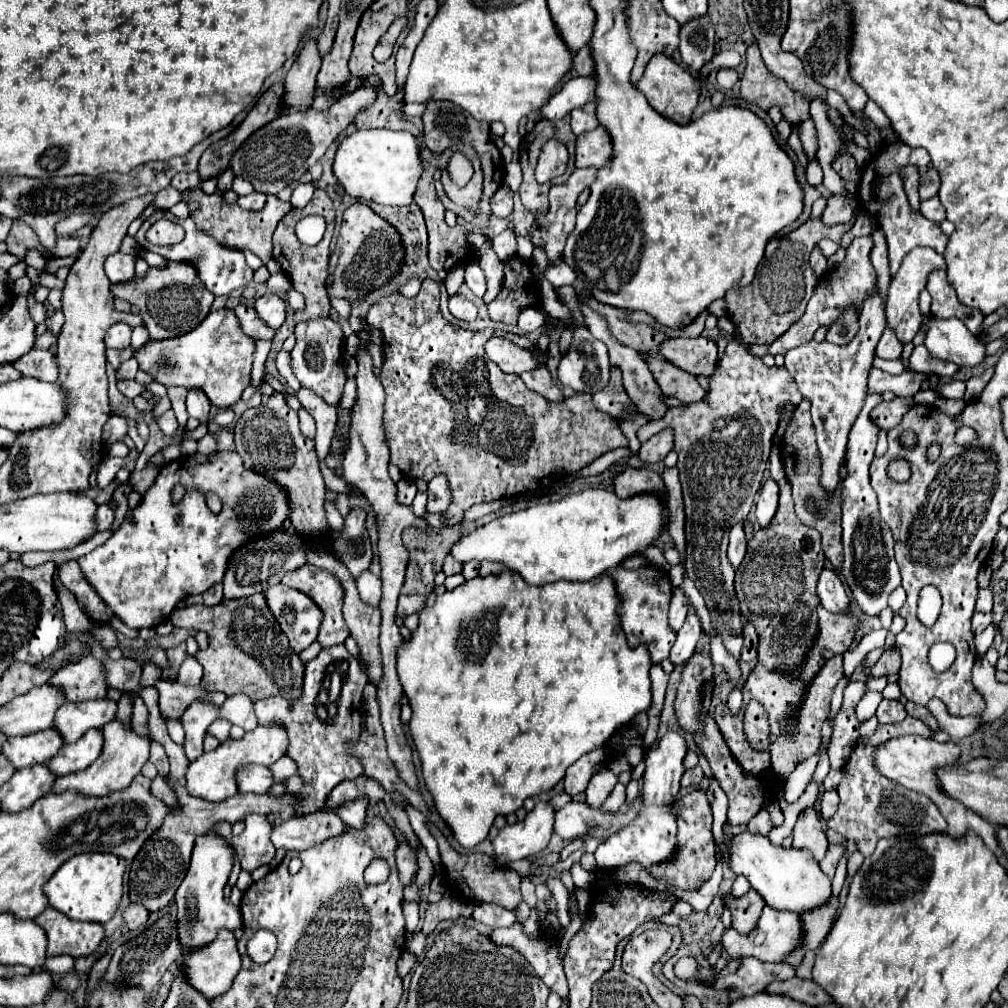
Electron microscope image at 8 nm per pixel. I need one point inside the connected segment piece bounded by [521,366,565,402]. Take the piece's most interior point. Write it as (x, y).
(540, 380)

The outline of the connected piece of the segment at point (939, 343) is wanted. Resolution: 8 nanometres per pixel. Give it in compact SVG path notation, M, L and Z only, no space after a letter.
M933 316L925 318L925 348L931 356L947 362L955 362L957 366L979 366L985 360L985 346L973 336L959 318L937 320Z

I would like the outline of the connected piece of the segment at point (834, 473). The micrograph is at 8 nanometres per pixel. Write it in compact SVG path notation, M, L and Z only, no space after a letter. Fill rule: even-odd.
M879 288L867 292L867 298L863 302L861 314L859 314L859 334L853 338L847 346L835 346L829 342L807 342L803 346L791 348L785 354L785 368L797 382L801 394L811 402L811 418L817 430L817 446L821 456L821 488L831 496L839 486L839 470L845 458L847 450L847 438L849 430L859 416L859 410L863 408L865 396L867 396L867 378L871 370L871 362L875 358L875 346L887 328L887 316L885 316L885 298L881 296ZM845 392L849 392L849 410L845 410Z

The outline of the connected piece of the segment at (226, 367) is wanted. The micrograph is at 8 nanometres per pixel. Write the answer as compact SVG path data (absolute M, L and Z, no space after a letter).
M221 308L215 312L209 312L209 316L195 328L191 330L191 334L183 334L183 338L171 338L167 342L149 342L143 350L135 352L135 358L139 362L139 368L149 372L157 382L165 384L165 386L185 386L185 388L199 388L203 390L211 404L217 408L229 408L233 404L239 402L243 390L249 384L249 372L251 372L251 362L253 362L253 350L255 350L255 342L253 338L249 338L241 326L239 326L239 318L235 316L233 310Z

